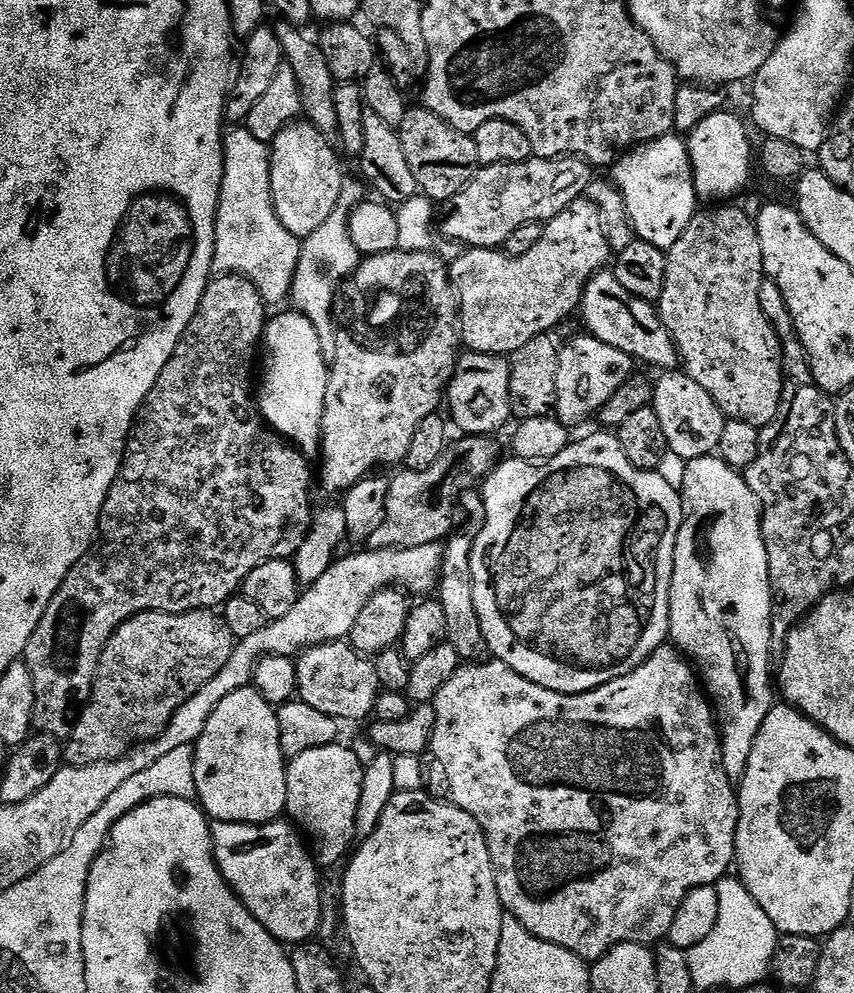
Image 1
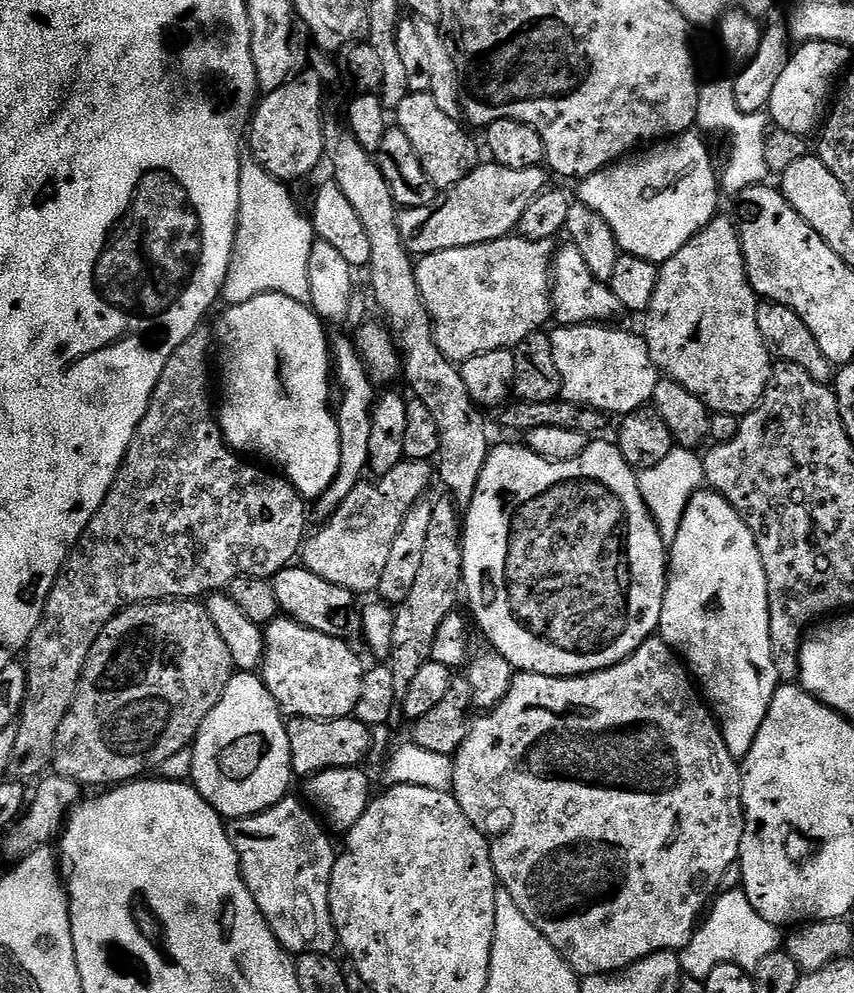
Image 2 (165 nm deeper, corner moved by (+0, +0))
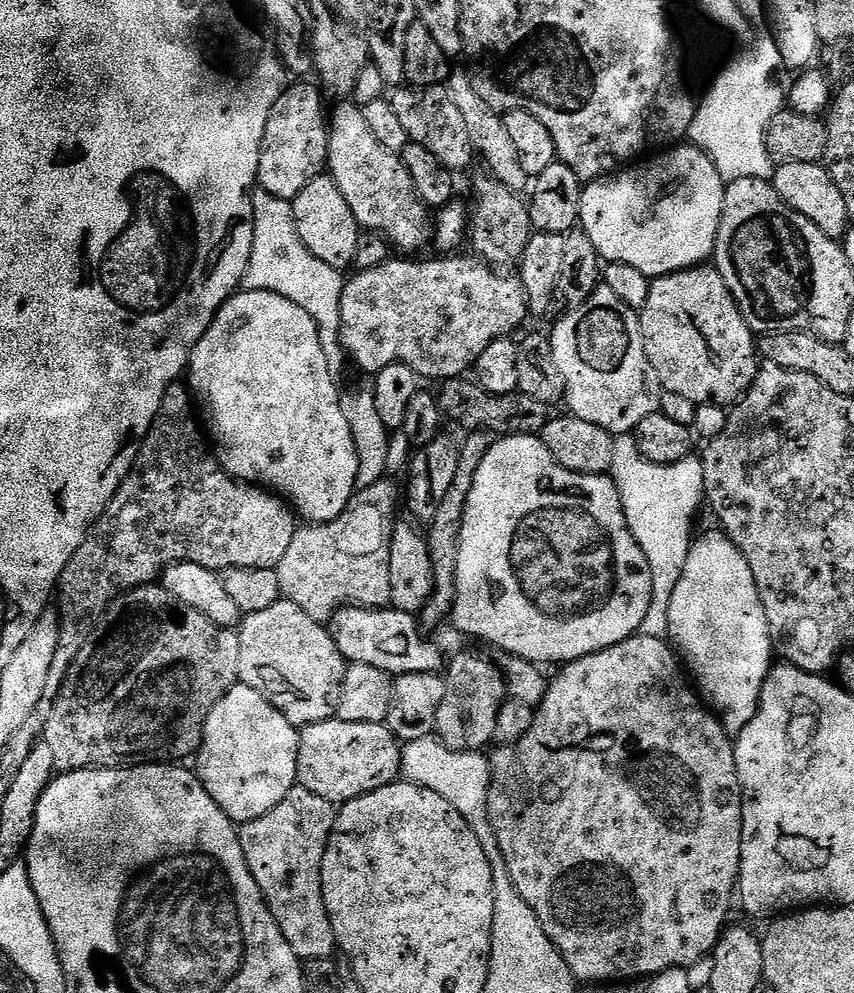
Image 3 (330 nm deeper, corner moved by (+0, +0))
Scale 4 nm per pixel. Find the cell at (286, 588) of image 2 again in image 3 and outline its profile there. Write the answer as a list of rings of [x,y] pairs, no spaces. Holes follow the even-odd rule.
[[[337,608],[330,617],[330,631],[338,650],[348,664],[375,666],[377,670],[389,672],[392,677],[418,674],[419,672],[439,673],[445,667],[446,656],[432,640],[423,636],[422,625],[413,613],[400,612],[397,608]]]

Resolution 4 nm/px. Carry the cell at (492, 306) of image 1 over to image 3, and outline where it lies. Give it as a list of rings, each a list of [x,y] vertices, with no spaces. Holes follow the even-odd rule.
[[[452,254],[449,255],[447,258],[440,258],[444,260],[428,260],[423,264],[422,261],[416,260],[420,258],[396,258],[400,260],[395,260],[395,258],[389,258],[384,261],[383,264],[379,264],[378,266],[374,266],[370,270],[366,270],[365,272],[357,271],[355,273],[356,276],[349,275],[344,282],[344,289],[342,290],[342,326],[340,330],[340,341],[342,342],[342,346],[344,347],[345,351],[347,352],[347,359],[351,361],[352,364],[356,363],[358,367],[361,368],[364,372],[369,372],[369,374],[375,374],[380,372],[386,366],[390,366],[391,364],[395,364],[397,362],[405,364],[406,366],[410,366],[417,374],[417,377],[423,378],[424,376],[428,380],[436,380],[435,382],[443,382],[445,380],[454,380],[465,375],[464,372],[473,367],[475,365],[476,359],[478,358],[478,354],[482,354],[482,350],[486,350],[486,346],[490,346],[490,342],[494,342],[495,340],[502,340],[513,335],[512,331],[515,330],[516,327],[519,326],[520,323],[523,322],[524,319],[529,319],[530,313],[528,311],[528,299],[526,298],[526,290],[522,286],[522,282],[520,281],[519,275],[512,274],[512,276],[503,276],[503,271],[497,270],[493,265],[484,263],[483,260],[479,258],[473,258],[471,255],[468,256],[460,256],[461,254]]]

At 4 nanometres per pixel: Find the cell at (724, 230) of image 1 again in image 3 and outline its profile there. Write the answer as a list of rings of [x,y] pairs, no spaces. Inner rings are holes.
[[[697,266],[695,268],[685,268],[682,272],[672,272],[669,276],[655,277],[650,286],[650,298],[646,298],[646,306],[639,309],[638,315],[640,317],[640,329],[642,330],[642,342],[646,346],[648,361],[650,362],[650,366],[654,366],[654,370],[660,379],[660,387],[664,392],[682,394],[682,398],[690,398],[690,402],[697,406],[701,404],[732,406],[743,397],[748,387],[754,382],[758,371],[758,340],[752,328],[746,322],[746,318],[742,318],[742,314],[730,294],[726,282],[722,278],[722,274],[716,267]]]

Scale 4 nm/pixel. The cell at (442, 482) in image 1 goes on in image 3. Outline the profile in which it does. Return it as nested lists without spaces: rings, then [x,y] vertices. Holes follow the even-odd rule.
[[[383,478],[357,491],[338,518],[325,524],[297,527],[294,542],[290,542],[286,554],[282,554],[282,562],[275,567],[283,599],[302,606],[310,618],[321,622],[327,621],[337,608],[387,608],[391,605],[390,542],[398,517],[396,488],[388,480]]]

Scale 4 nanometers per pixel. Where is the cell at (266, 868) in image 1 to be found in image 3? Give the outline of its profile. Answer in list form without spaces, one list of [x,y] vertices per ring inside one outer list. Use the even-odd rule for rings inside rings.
[[[297,786],[278,802],[278,806],[274,806],[274,810],[270,810],[270,814],[262,814],[262,818],[254,818],[238,828],[246,866],[250,866],[250,874],[254,874],[254,882],[258,882],[270,914],[301,961],[326,960],[337,951],[334,926],[330,926],[326,902],[322,898],[322,858],[326,854],[337,811],[337,805],[326,802],[326,798],[318,798],[318,794]]]

